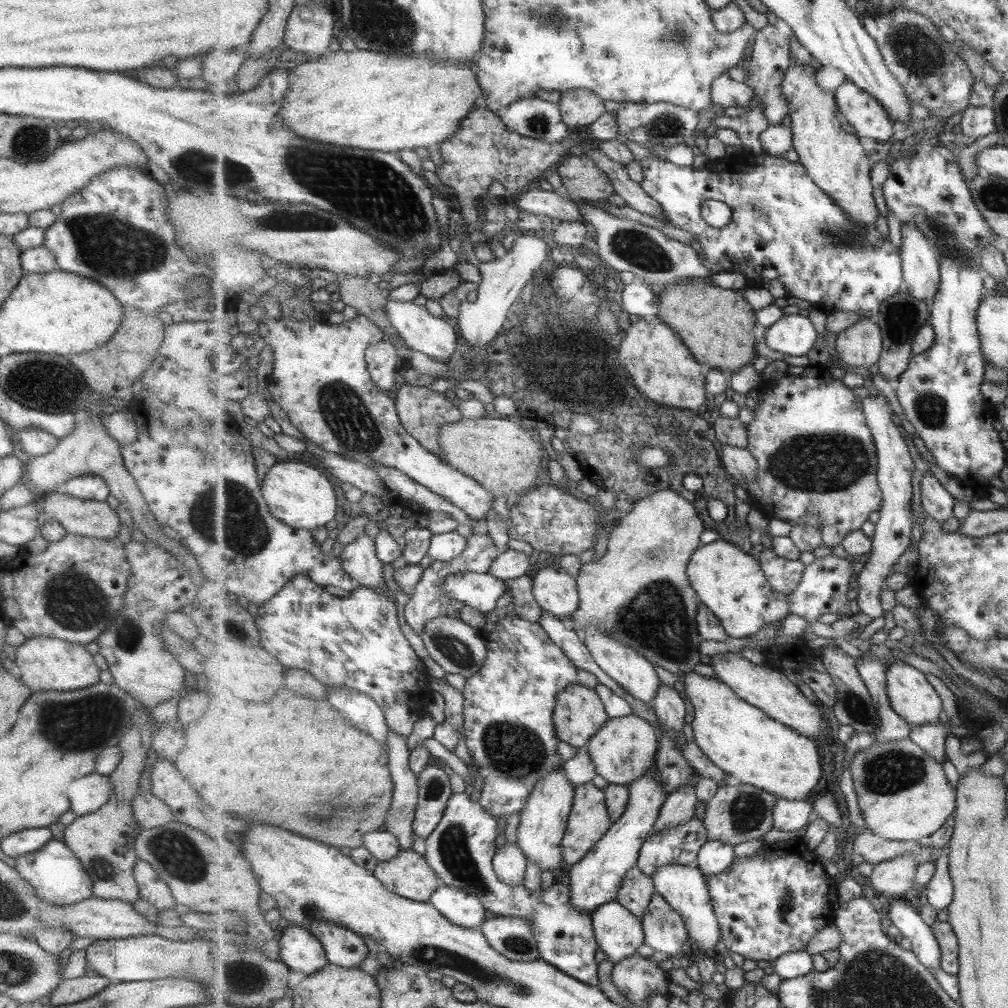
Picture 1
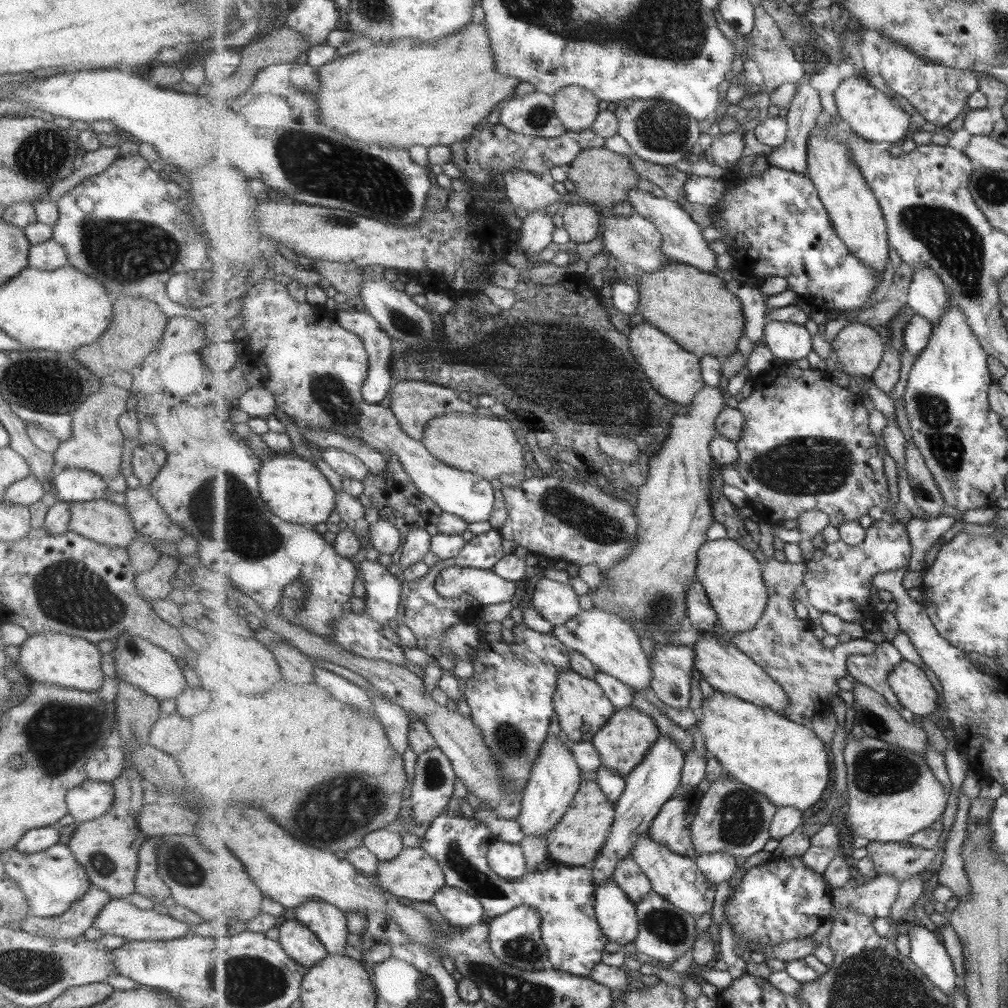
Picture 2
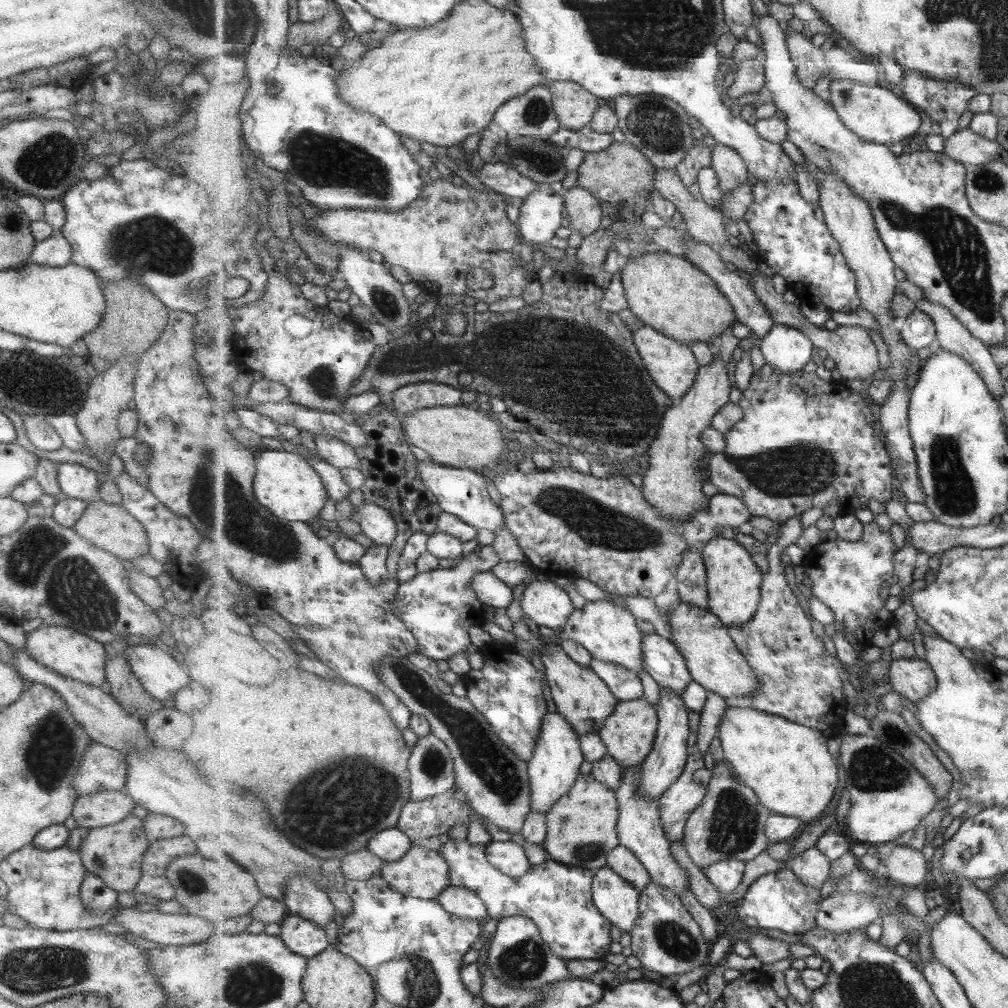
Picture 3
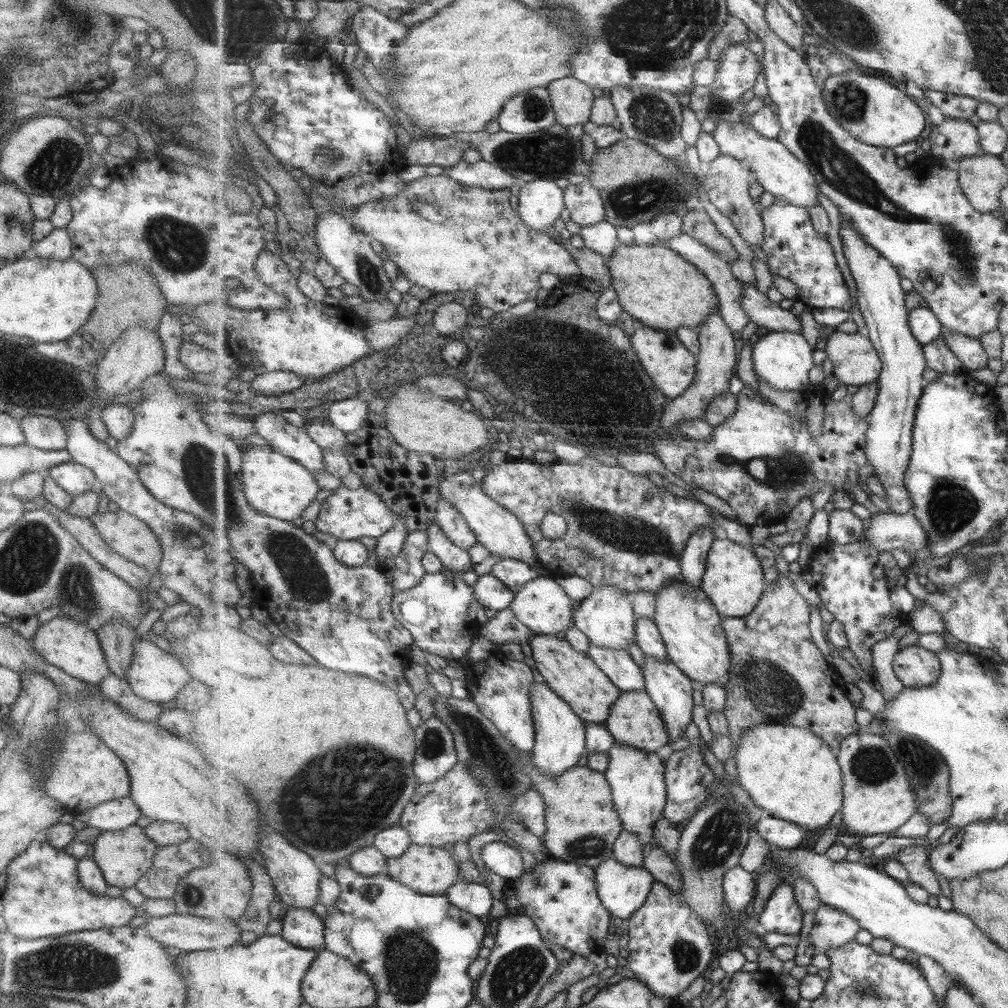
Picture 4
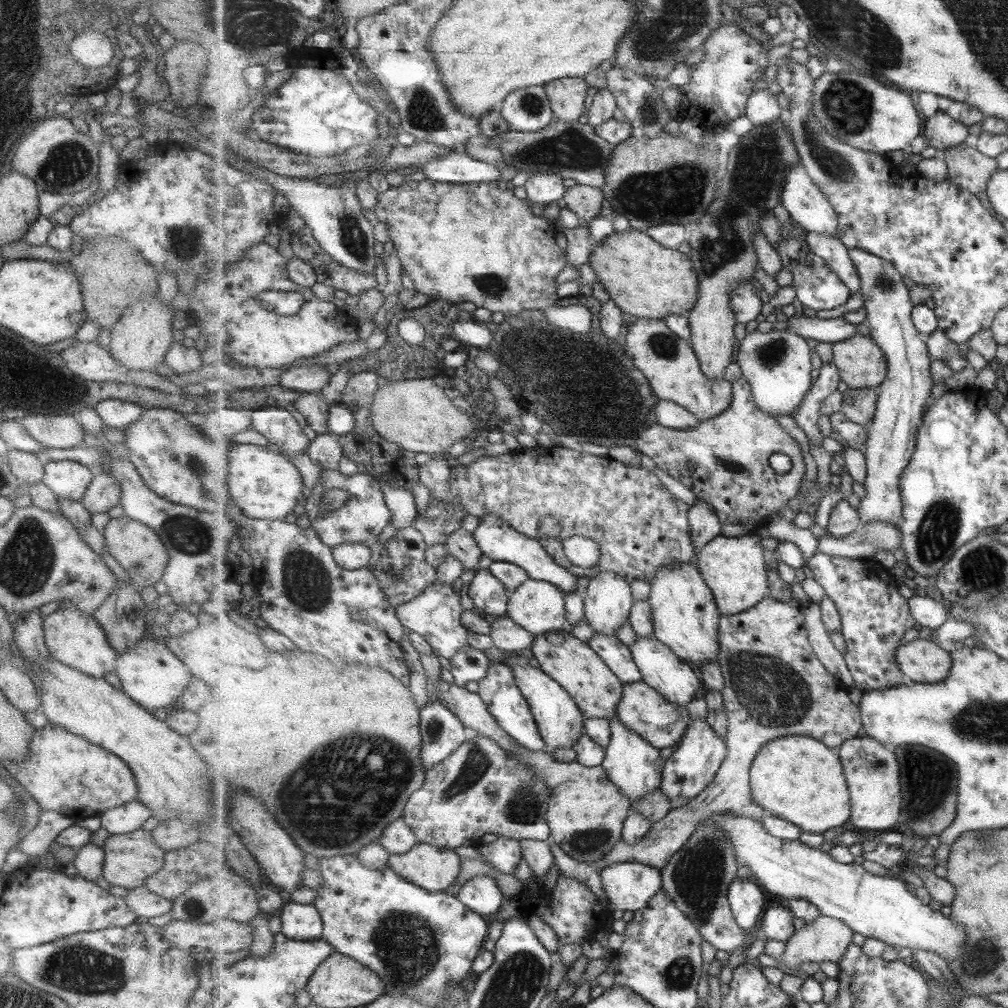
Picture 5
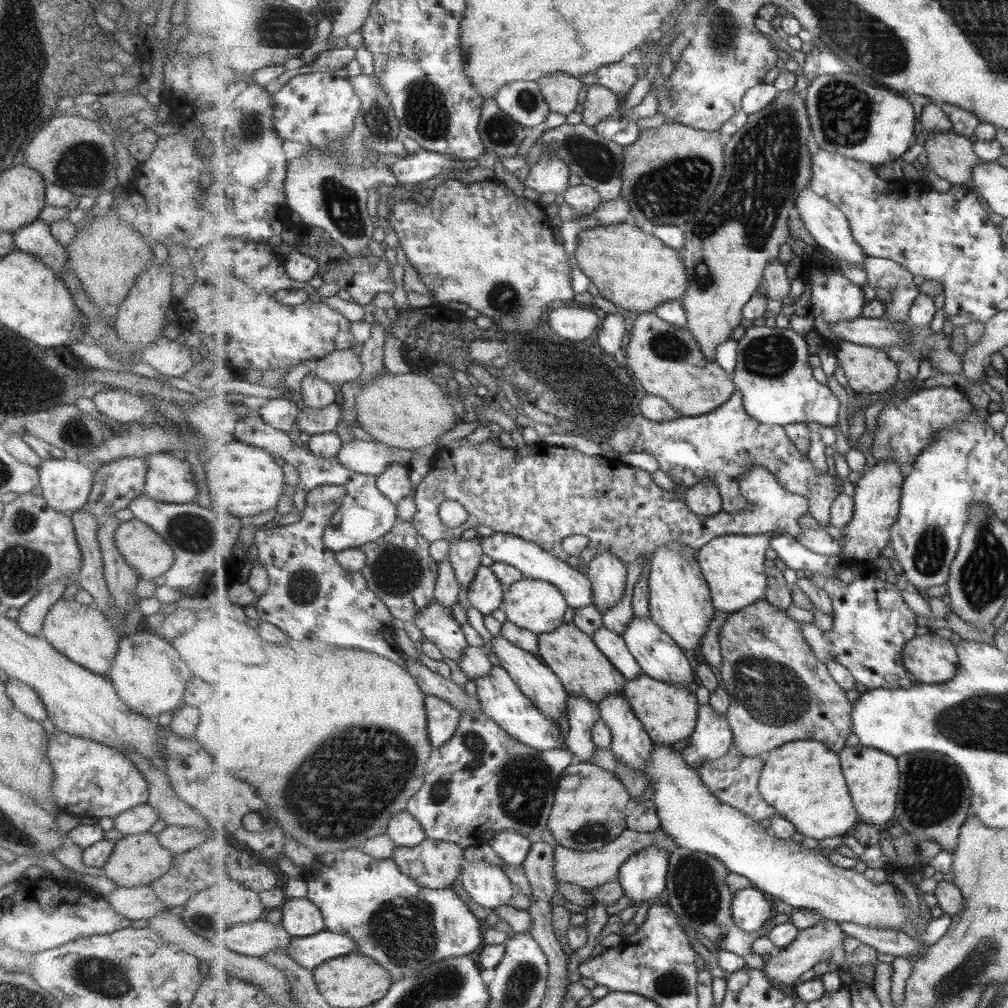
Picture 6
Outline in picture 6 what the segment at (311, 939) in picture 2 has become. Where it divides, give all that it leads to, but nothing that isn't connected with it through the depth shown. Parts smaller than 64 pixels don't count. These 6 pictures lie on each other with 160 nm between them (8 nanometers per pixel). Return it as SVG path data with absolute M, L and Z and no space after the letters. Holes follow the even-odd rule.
M288 898L281 904L283 922L291 937L314 936L326 931L322 910L307 898Z

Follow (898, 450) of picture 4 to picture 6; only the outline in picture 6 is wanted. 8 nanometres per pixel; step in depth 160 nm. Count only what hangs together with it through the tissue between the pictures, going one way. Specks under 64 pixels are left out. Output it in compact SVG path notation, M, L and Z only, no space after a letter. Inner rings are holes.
M866 256L864 269L867 271L868 285L876 292L875 298L884 304L885 315L883 318L891 323L903 323L903 325L910 323L909 314L921 293L920 286L917 286L913 280L914 274L894 260L870 256ZM893 458L877 462L860 476L855 485L855 514L850 525L843 529L844 538L840 539L844 544L843 558L869 564L880 556L881 548L891 543L892 530L902 509L902 487L906 477L901 464Z

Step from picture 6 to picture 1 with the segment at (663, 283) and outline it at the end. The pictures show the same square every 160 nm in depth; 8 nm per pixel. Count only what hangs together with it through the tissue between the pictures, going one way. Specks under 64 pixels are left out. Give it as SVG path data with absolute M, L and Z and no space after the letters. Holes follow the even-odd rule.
M708 277L692 278L681 284L665 286L659 296L659 318L681 336L685 346L702 365L735 375L738 370L757 360L755 326L758 315L741 290L711 285Z

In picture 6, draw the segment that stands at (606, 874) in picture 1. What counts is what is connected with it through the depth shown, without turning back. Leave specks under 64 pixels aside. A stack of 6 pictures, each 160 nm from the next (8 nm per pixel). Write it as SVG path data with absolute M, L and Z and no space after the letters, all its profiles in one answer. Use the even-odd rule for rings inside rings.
M634 617L627 625L622 637L626 640L629 650L638 659L644 674L671 686L679 686L680 684L696 686L698 684L696 672L691 666L691 660L685 656L681 646L674 641L674 638L670 637L670 634L667 634L658 624L655 624L650 617Z

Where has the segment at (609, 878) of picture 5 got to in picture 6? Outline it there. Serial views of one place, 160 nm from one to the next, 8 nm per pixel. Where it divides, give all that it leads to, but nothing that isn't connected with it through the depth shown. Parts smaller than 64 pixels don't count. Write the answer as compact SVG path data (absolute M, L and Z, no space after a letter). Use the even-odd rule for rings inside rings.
M650 846L641 850L639 855L632 857L623 867L620 868L619 878L617 879L625 889L627 898L632 900L635 907L646 907L648 903L658 901L667 891L667 876L669 875L669 860L671 853L666 848Z

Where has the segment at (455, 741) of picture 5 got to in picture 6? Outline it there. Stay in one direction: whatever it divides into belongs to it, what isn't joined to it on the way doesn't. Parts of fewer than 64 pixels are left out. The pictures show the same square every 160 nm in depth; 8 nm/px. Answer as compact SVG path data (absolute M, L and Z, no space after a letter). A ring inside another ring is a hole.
M435 695L427 696L426 711L430 741L434 748L440 748L458 732L463 714L451 702Z

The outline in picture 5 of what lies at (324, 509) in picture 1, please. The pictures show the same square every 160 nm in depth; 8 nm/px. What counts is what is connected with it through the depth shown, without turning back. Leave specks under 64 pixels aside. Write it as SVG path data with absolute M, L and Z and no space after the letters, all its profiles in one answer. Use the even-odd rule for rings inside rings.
M234 432L234 444L229 454L228 483L231 496L246 515L256 519L292 519L293 506L303 496L305 484L299 468L287 455L279 454L267 447L246 444Z

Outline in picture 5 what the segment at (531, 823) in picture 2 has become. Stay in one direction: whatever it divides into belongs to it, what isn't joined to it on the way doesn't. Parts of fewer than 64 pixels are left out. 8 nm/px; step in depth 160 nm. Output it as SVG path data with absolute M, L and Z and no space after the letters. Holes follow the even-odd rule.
M506 653L505 661L514 668L515 678L519 688L530 703L534 719L538 722L539 732L547 743L545 750L549 753L561 748L574 748L577 741L586 732L586 719L583 711L578 707L575 699L530 658L529 654Z

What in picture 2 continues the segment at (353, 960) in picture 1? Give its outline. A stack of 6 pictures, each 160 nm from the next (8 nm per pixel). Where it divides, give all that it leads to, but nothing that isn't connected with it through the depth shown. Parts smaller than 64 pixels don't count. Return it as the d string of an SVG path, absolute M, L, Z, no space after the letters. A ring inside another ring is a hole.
M308 900L296 909L296 918L313 930L328 954L345 954L349 945L346 914L324 900Z

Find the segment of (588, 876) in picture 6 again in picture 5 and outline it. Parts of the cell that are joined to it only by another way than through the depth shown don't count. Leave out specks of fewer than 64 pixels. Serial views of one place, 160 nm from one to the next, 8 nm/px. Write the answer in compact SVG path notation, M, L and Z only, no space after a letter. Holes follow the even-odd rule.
M768 596L759 605L745 612L731 616L722 615L720 650L717 661L726 680L726 687L722 693L729 726L726 738L728 753L720 766L716 779L701 795L688 804L673 806L671 813L667 814L661 823L655 823L650 835L645 836L643 841L631 846L621 840L603 861L591 864L599 873L617 862L645 863L662 872L663 869L667 869L667 865L671 863L675 854L678 854L691 840L691 836L699 829L699 825L711 819L713 814L732 813L737 814L737 817L762 821L769 814L767 810L754 802L750 785L750 770L762 746L770 740L792 734L811 735L826 743L831 749L837 750L846 740L855 738L861 732L861 728L864 728L861 707L851 702L847 693L849 686L836 679L835 675L827 670L818 654L813 651L813 646L809 644L803 604L799 604L797 599L783 601Z

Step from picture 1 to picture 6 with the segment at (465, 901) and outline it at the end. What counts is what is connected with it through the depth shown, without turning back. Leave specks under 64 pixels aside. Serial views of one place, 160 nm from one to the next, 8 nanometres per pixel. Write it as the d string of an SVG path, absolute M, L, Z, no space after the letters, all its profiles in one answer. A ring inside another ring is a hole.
M485 861L466 864L461 870L459 881L463 881L465 890L471 898L489 911L509 905L515 886L501 866Z

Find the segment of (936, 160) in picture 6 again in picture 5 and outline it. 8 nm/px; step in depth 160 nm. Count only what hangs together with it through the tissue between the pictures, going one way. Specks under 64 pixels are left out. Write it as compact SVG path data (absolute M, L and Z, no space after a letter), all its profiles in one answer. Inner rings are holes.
M963 143L939 153L949 165L949 178L971 194L981 194L988 189L990 180L998 172L996 158L983 154L978 148L970 148Z

